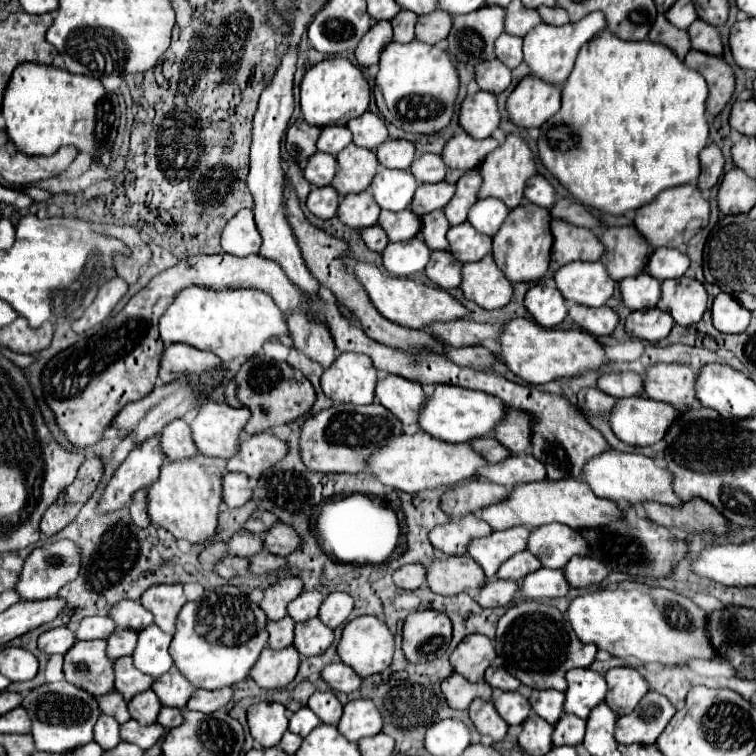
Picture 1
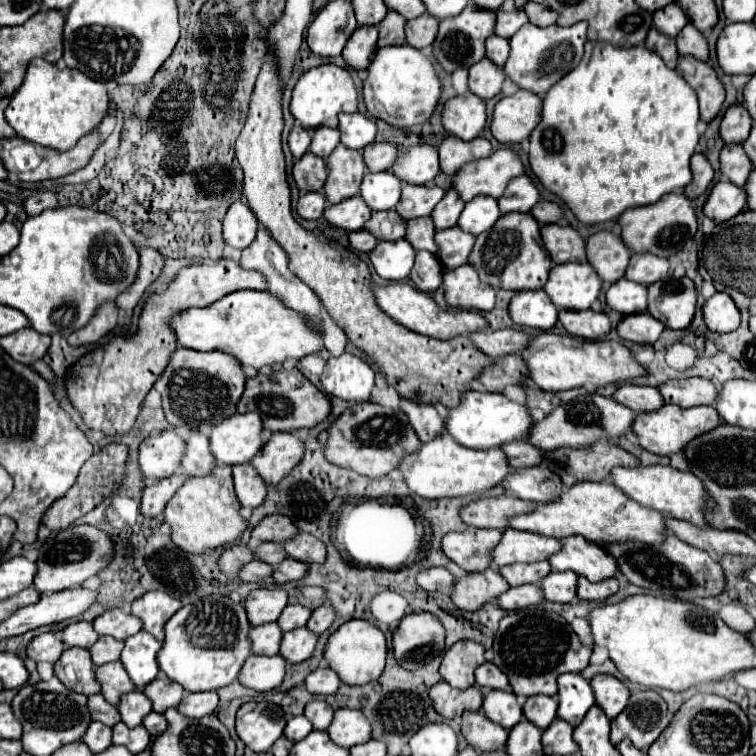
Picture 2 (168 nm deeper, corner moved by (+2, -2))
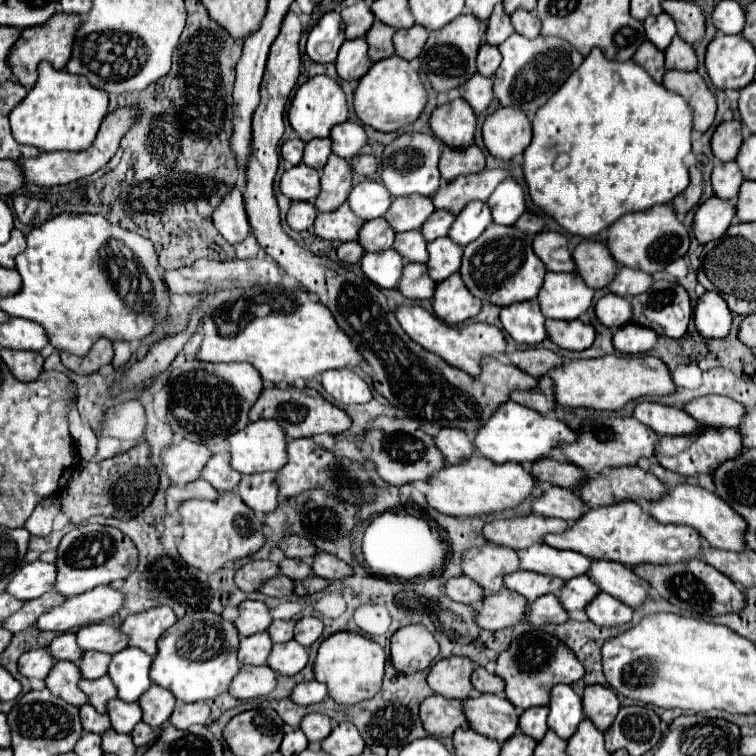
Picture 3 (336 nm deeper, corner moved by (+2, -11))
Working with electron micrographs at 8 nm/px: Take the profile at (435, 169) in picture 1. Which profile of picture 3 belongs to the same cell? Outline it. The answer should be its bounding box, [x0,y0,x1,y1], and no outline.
[380,132,440,196]

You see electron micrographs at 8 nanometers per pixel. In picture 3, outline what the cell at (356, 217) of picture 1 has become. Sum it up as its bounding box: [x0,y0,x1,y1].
[314,202,364,242]

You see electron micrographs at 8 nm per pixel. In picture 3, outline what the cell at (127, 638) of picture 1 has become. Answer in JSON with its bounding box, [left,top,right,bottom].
[80,652,110,680]

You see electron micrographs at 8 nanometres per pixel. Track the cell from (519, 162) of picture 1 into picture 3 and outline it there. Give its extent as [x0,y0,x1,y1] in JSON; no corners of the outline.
[432,170,510,214]

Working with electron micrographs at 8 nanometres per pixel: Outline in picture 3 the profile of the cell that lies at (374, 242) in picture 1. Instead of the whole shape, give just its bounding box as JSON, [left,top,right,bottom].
[336,240,364,264]

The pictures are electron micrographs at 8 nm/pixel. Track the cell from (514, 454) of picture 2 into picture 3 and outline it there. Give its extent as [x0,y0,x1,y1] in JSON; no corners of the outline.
[532,458,584,490]

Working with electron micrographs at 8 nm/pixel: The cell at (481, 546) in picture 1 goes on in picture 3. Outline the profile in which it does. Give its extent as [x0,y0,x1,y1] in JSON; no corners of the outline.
[518,544,592,580]

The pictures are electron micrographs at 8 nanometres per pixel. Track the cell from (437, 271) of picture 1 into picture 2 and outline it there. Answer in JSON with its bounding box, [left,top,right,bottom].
[410,251,444,291]

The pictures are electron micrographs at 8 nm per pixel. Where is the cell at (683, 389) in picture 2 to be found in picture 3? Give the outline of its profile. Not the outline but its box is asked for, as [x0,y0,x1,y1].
[684,396,744,428]

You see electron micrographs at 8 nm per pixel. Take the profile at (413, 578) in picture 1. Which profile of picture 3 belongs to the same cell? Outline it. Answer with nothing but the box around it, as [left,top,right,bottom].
[444,576,484,606]

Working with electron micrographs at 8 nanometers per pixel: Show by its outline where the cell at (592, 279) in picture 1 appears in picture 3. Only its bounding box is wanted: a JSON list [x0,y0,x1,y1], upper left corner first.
[538,272,594,320]

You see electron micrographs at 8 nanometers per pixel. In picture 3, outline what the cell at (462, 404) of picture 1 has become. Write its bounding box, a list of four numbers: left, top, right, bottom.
[474,400,576,464]

